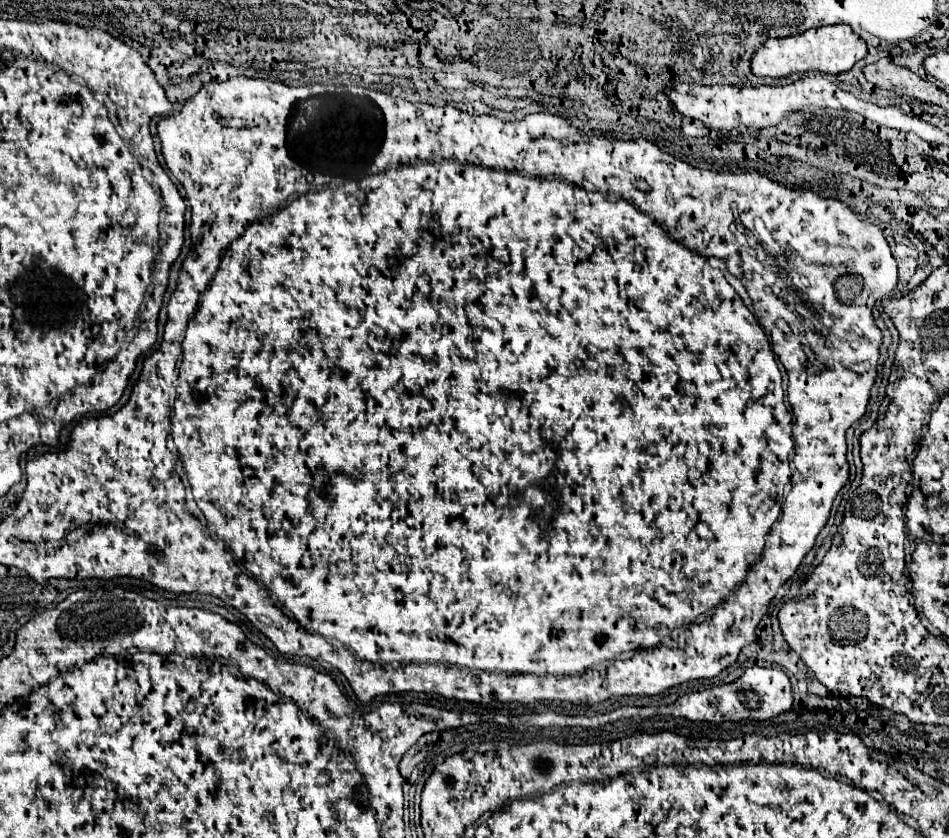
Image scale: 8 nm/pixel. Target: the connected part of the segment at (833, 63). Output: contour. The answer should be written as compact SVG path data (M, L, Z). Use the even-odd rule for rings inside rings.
M847 24L819 26L819 28L811 28L797 36L773 38L761 44L751 58L751 72L755 76L769 76L769 78L805 74L805 72L841 74L841 72L851 70L851 66L865 56L867 56L865 42Z

